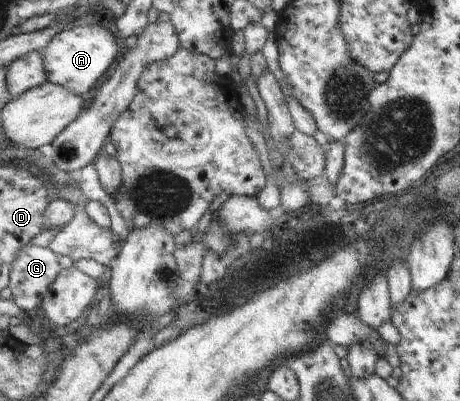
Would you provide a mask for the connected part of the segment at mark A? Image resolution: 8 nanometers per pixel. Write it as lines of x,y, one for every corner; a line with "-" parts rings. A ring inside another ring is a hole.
87,20
78,23
72,29
59,32
45,48
42,56
45,58
45,67
48,83
62,85
64,88
89,96
89,90
101,80
101,76
113,66
119,56
119,44
111,30
103,26
103,21

